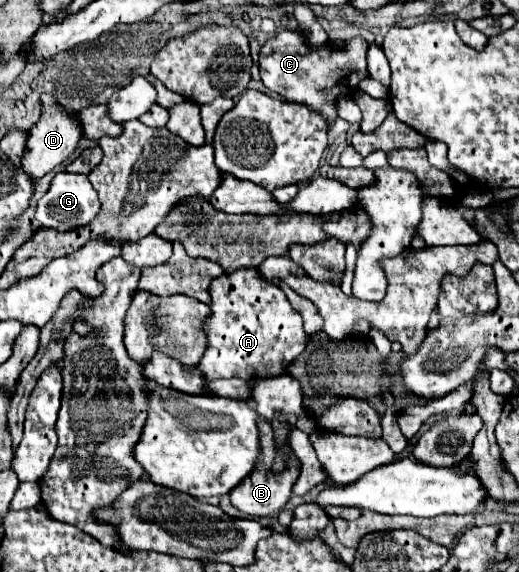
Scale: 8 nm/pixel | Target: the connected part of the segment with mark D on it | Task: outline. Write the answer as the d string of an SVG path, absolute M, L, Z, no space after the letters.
M44 93L42 95L42 119L38 121L38 125L30 131L28 135L28 143L26 143L26 151L22 155L22 171L36 183L40 177L44 177L46 173L50 173L54 167L62 165L78 147L78 141L82 137L82 133L78 133L78 125L74 125L74 113L64 111L64 107L60 107L56 103L56 99L52 97L52 93Z

